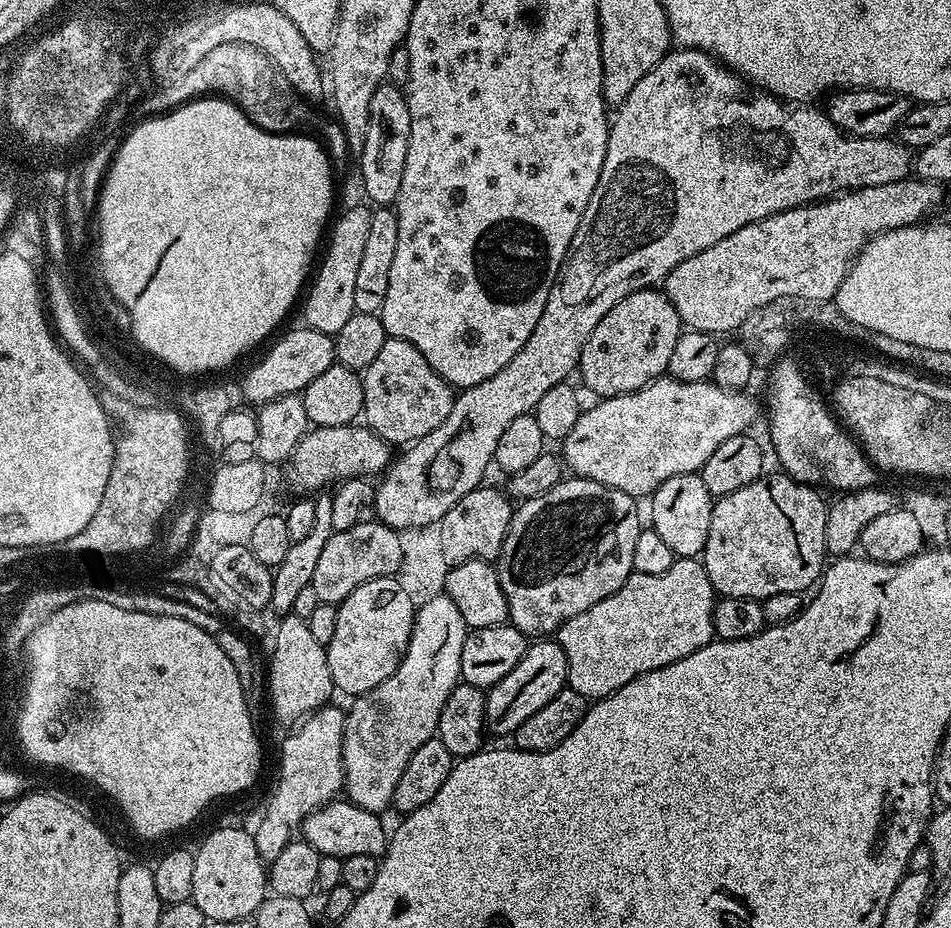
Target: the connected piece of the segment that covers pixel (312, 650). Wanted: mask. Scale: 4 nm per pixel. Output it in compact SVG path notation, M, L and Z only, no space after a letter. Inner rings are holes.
M291 614L285 615L281 620L284 621L277 626L276 637L272 640L272 661L268 664L268 692L272 695L272 708L278 719L299 722L331 701L328 699L334 693L334 685L328 665L328 649L325 644L314 639L314 634L310 634L308 621Z

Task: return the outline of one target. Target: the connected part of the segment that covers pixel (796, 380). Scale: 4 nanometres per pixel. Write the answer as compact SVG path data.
M783 356L779 361L775 362L769 370L768 386L766 388L766 398L768 400L768 424L771 432L771 442L774 451L778 455L778 465L781 471L798 481L799 484L805 484L808 487L828 486L834 489L834 492L857 492L859 489L873 487L878 477L875 465L864 455L863 448L860 447L856 440L853 439L851 433L848 432L839 419L833 414L829 408L827 401L816 392L817 387L806 378L805 371L796 361L790 359L790 356Z

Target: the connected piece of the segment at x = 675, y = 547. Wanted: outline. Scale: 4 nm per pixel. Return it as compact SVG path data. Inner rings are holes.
M694 472L678 474L666 478L650 497L652 503L651 531L657 534L670 546L673 557L696 558L703 553L706 546L706 534L710 534L710 514L714 497L706 490L704 479Z

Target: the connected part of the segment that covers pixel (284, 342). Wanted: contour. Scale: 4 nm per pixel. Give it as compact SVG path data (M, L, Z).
M299 326L293 332L288 332L248 373L244 376L244 396L249 400L247 403L252 406L264 404L267 400L273 400L279 396L290 396L293 394L303 393L304 387L310 382L314 382L314 378L318 378L318 374L330 370L330 366L336 363L336 342L329 333L319 332L307 326Z

